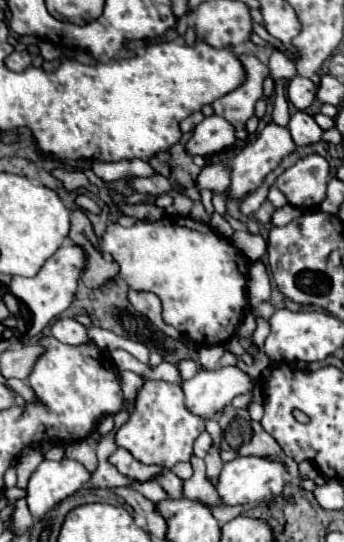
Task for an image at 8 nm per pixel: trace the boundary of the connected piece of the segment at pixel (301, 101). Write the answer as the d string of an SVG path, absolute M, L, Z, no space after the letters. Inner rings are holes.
M293 76L289 80L289 90L287 90L287 98L289 102L299 108L299 110L307 110L313 100L315 100L315 84L309 78L303 76Z

